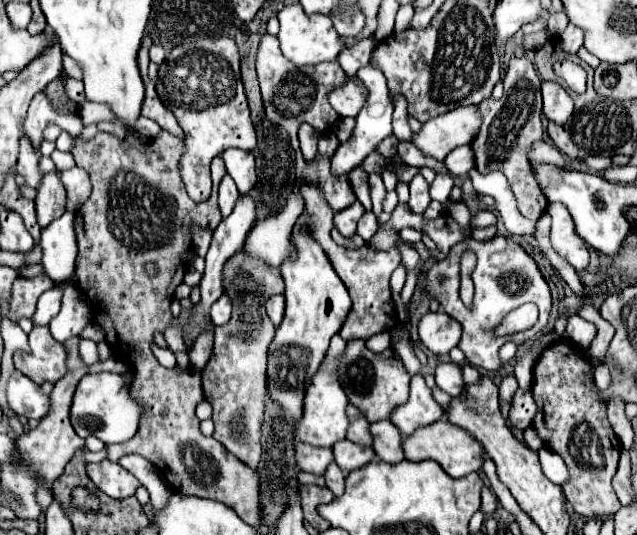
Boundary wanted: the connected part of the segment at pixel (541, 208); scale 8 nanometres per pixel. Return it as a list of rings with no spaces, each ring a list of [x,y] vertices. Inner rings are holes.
[[[513,58],[509,62],[507,74],[503,78],[505,92],[499,100],[485,100],[479,104],[483,114],[483,124],[475,140],[471,142],[475,154],[475,168],[481,174],[499,170],[511,182],[513,194],[519,202],[519,210],[529,220],[539,220],[547,208],[545,194],[537,188],[537,180],[533,180],[533,170],[529,162],[529,150],[535,142],[543,140],[541,128],[541,80],[533,62],[523,58]]]

